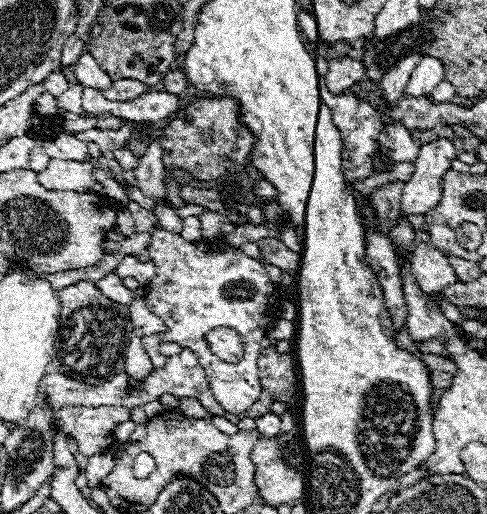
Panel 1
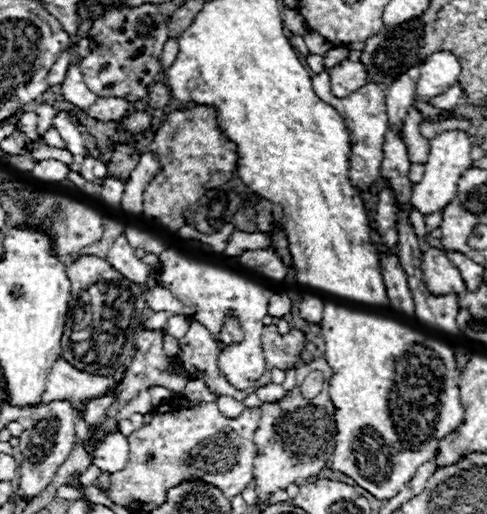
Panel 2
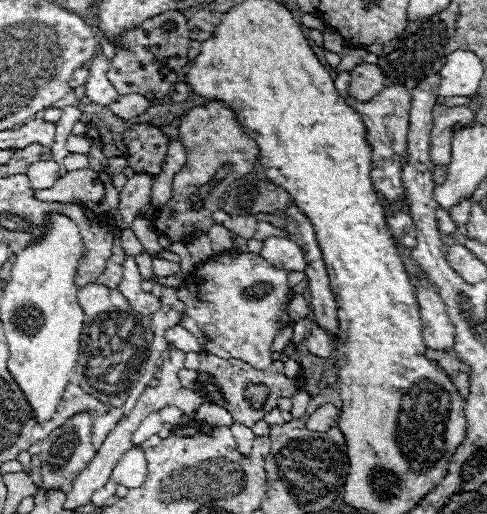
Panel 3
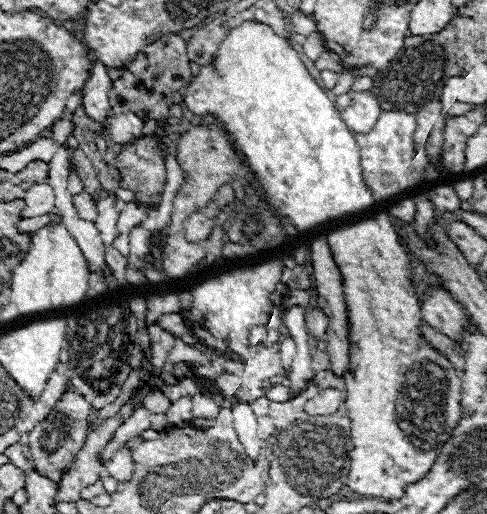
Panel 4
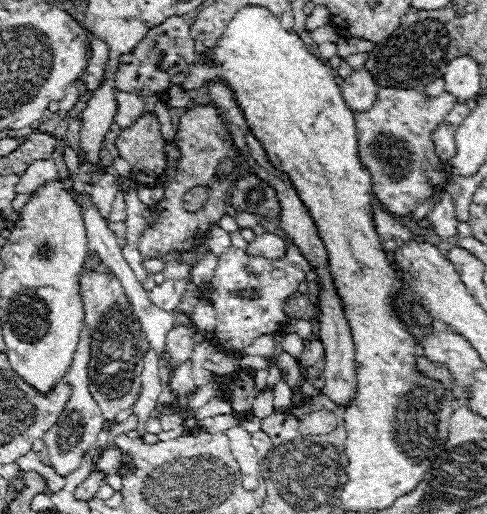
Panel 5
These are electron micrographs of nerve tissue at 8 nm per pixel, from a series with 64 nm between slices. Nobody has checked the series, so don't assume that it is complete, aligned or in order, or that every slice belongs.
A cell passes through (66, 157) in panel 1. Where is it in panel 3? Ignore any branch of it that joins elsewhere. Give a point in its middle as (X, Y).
(73, 162)

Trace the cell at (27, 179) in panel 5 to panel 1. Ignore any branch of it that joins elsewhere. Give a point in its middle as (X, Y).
(39, 159)

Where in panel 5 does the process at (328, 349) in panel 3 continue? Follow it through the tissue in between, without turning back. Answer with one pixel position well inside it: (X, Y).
(312, 354)

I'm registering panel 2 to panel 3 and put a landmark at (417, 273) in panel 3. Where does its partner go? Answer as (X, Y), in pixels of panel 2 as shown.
(391, 281)

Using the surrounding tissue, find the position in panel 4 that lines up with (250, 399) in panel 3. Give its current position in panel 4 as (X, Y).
(252, 377)

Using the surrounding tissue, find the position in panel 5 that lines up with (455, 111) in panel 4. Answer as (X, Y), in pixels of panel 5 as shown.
(443, 105)

